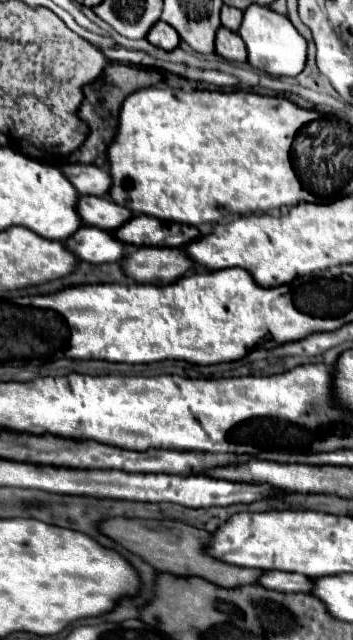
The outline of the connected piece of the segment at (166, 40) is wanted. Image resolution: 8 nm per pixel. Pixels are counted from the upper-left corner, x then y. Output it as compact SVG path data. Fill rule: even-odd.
M157 22L157 24L149 30L147 40L149 40L153 46L163 48L163 50L167 50L167 52L179 48L179 36L177 36L177 32L175 32L169 24L165 24L165 22Z

